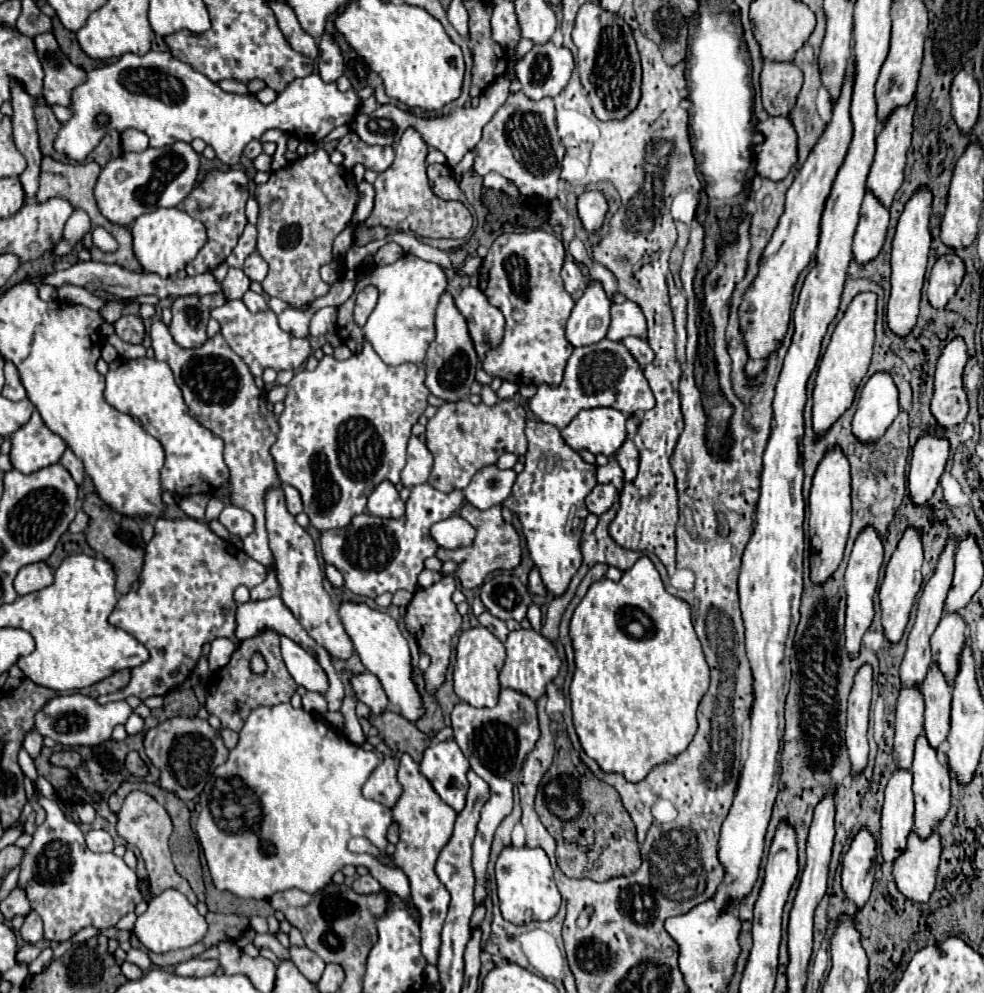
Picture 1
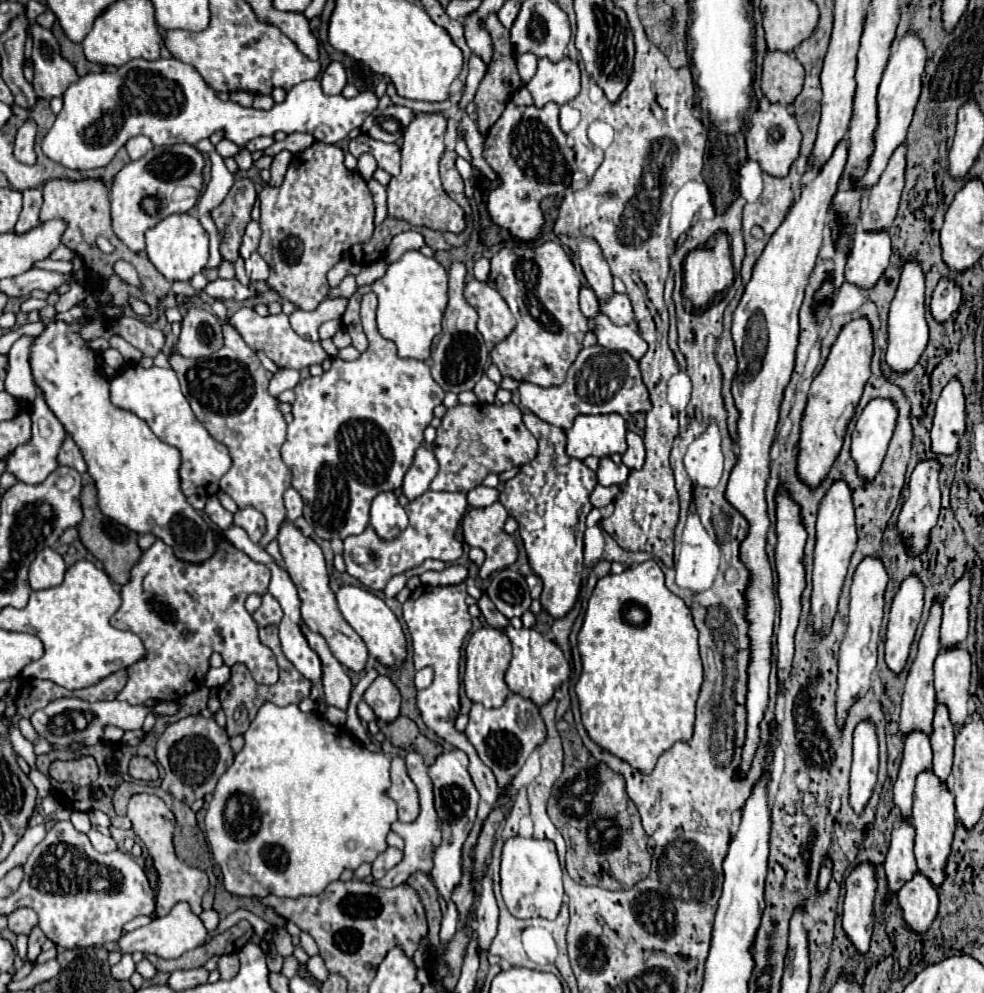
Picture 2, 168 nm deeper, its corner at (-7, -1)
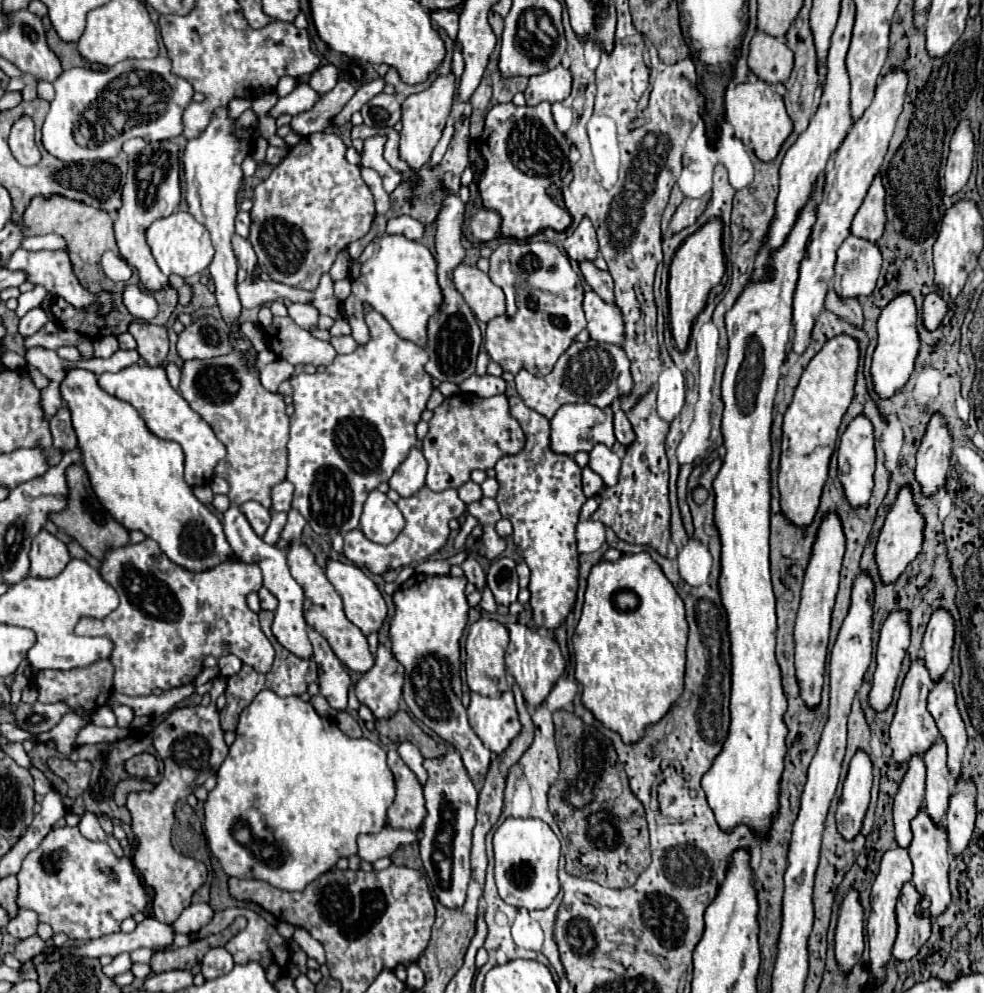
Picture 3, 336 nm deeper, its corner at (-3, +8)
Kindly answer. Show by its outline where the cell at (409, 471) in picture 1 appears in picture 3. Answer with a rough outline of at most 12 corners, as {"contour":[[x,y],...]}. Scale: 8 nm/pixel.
{"contour":[[413,447],[389,479],[401,497],[425,485],[427,459]]}

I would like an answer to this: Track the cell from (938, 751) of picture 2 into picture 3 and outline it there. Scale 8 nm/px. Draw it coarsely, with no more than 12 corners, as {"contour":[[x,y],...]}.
{"contour":[[933,743],[925,755],[925,811],[943,821],[953,789],[947,745]]}

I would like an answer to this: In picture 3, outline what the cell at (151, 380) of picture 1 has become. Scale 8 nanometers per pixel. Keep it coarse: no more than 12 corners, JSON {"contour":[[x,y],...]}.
{"contour":[[165,367],[101,373],[149,431],[185,453],[185,483],[207,485],[227,449]]}

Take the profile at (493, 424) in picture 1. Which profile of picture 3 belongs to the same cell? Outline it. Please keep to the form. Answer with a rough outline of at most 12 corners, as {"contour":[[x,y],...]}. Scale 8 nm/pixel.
{"contour":[[459,393],[433,411],[427,487],[517,455],[525,435],[507,395]]}

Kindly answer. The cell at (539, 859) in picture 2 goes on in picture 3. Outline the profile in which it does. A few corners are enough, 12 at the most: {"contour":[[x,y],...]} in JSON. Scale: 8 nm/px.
{"contour":[[541,819],[495,835],[499,897],[547,909],[559,893],[560,841]]}

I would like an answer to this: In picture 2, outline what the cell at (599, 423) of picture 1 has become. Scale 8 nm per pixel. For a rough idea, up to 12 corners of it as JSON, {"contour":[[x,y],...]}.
{"contour":[[577,416],[565,432],[567,456],[627,450],[625,418]]}

